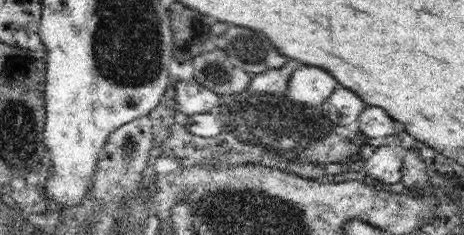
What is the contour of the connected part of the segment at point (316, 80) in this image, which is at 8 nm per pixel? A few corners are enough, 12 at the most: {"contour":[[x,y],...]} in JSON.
{"contour":[[318,66],[292,70],[286,94],[320,105],[336,78]]}

